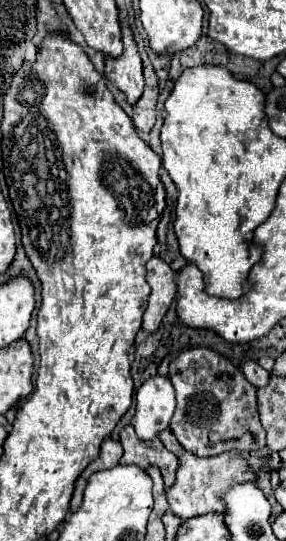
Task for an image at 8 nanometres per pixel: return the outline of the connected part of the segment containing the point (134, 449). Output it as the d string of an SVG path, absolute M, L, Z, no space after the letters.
M128 424L122 432L120 432L120 442L124 448L124 456L122 456L122 464L136 464L140 468L148 468L152 464L156 464L162 472L166 490L172 488L172 480L176 474L176 458L172 452L164 450L164 444L154 438L152 442L144 442L136 436L134 426Z

